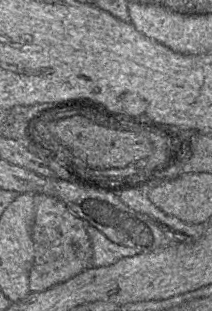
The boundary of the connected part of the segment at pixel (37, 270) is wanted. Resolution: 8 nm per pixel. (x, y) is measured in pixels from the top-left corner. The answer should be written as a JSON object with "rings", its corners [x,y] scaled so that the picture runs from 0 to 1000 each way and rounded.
{"rings":[[[179,624],[156,630],[165,701],[146,740],[160,785],[160,842],[137,881],[142,942],[217,936],[311,907],[415,862],[425,778],[392,714],[330,688],[278,643]]]}

